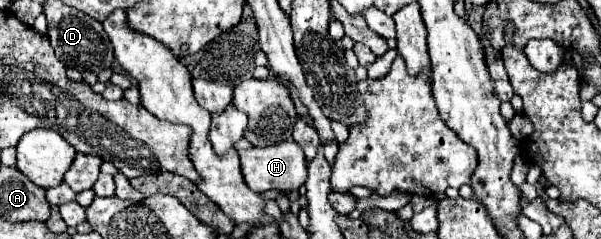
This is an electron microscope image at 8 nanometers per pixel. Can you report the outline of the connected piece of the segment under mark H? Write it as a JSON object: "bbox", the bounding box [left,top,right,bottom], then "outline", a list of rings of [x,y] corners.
{"bbox":[240,141,308,193],"outline":[[[282,141],[270,147],[250,147],[246,151],[240,151],[240,163],[242,163],[242,175],[246,185],[256,193],[270,191],[270,189],[278,189],[278,191],[298,189],[304,185],[308,175],[304,151],[294,141]]]}

